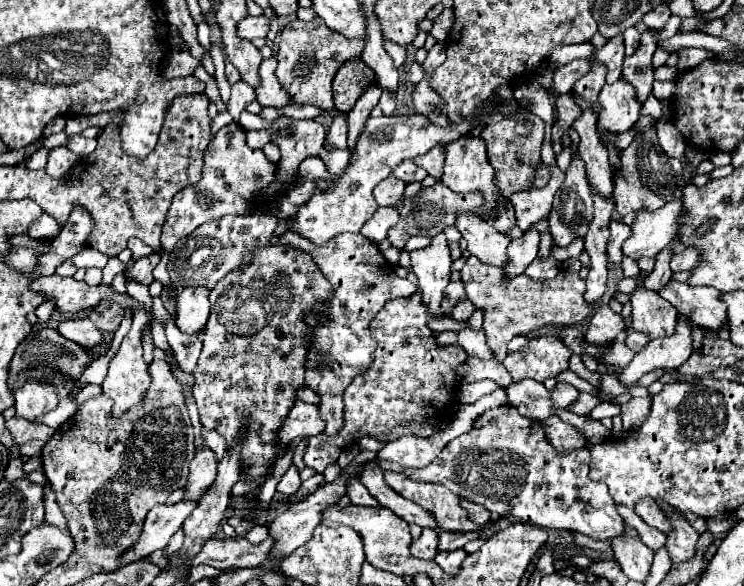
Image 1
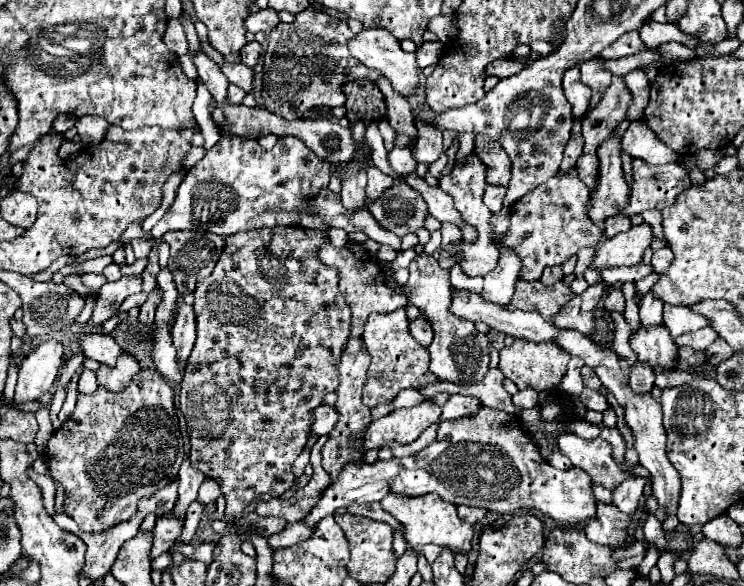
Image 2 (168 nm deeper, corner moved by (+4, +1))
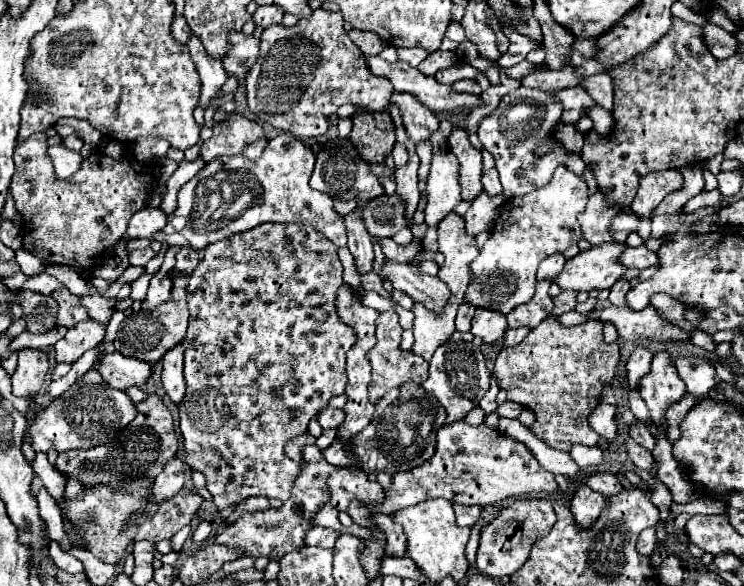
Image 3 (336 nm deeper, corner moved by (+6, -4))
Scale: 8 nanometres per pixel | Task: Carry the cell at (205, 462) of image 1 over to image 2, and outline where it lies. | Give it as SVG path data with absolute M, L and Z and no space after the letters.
M176 508L158 516L156 526L154 526L154 546L152 546L152 552L150 552L152 558L168 552L172 548L174 540L180 536L182 528L184 528L184 522L176 516Z

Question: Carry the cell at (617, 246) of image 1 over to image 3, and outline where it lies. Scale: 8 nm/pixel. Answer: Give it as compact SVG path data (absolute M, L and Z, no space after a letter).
M618 213L614 219L612 219L612 237L614 241L618 243L624 243L626 237L636 231L636 225L638 225L638 217L634 213Z

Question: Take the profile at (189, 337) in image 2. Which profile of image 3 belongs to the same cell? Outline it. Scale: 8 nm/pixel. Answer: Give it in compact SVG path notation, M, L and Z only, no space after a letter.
M178 345L178 347L170 349L162 357L162 385L164 385L164 393L176 405L184 399L184 393L186 393L182 367L184 367L184 345Z

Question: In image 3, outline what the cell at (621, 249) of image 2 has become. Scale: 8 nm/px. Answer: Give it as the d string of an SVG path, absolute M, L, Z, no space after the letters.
M604 243L588 251L580 251L568 259L564 269L554 277L554 283L562 291L590 293L598 289L610 289L624 273L626 267L618 263L626 243Z

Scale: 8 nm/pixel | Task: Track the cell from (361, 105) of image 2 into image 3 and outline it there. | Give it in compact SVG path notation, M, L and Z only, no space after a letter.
M362 111L360 115L352 115L352 133L350 139L364 161L368 163L384 163L386 155L392 153L396 143L396 127L386 111L368 113Z

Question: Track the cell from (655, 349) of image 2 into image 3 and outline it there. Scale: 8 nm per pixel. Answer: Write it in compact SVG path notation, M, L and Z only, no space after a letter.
M658 353L652 359L652 371L642 379L640 395L646 401L650 415L656 423L656 427L662 433L668 433L666 429L666 417L664 413L668 407L684 397L684 381L678 377L678 371L670 359L668 353Z

